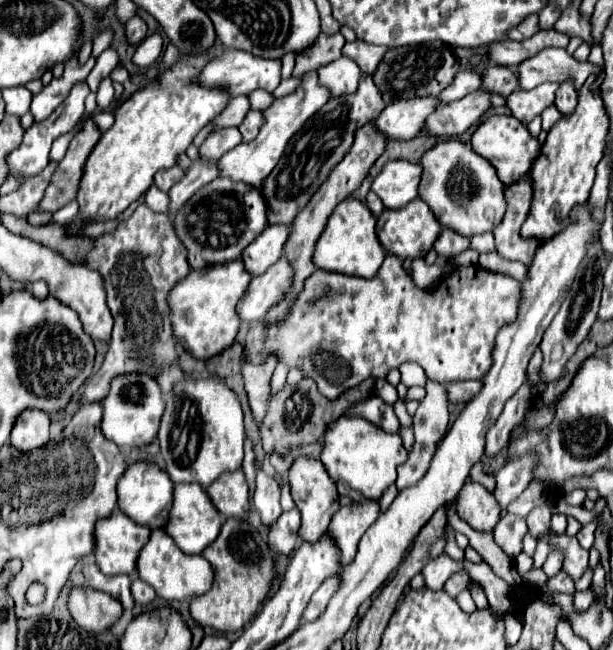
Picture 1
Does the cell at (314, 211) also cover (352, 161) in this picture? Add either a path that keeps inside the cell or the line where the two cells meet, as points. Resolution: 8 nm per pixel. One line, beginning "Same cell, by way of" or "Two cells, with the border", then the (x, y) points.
Same cell, by way of (334, 183)

